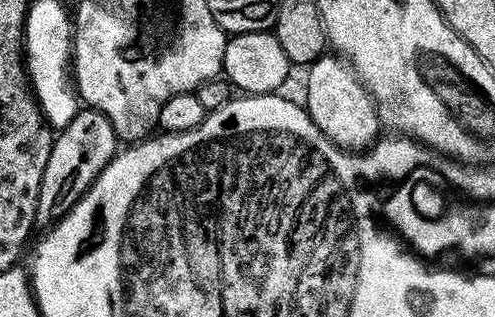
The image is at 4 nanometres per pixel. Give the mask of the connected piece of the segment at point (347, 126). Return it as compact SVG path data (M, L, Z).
M324 54L316 63L309 65L306 76L306 112L320 126L320 130L340 148L366 150L379 139L380 121L378 111L358 73L345 59L334 54Z

